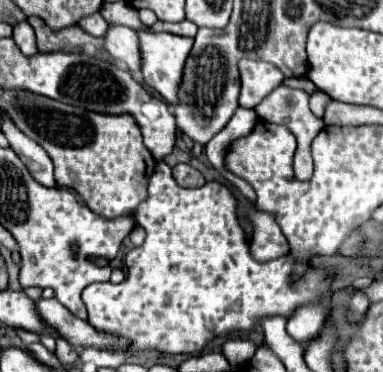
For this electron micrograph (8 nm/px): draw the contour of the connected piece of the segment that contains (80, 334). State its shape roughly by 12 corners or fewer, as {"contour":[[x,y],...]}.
{"contour":[[38,300],[38,312],[74,348],[120,346],[66,306]]}

